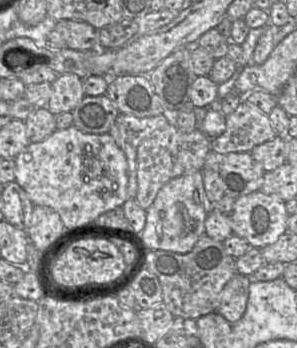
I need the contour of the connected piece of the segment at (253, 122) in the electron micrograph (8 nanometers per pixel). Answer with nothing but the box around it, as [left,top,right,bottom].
[210,100,277,156]

